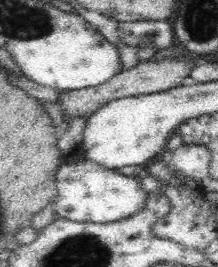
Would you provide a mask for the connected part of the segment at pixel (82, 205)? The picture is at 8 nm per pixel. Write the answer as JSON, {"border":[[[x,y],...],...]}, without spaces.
{"border":[[[72,157],[61,162],[56,171],[57,197],[50,204],[55,217],[78,223],[110,223],[134,217],[146,207],[148,194],[133,176],[120,175],[88,159],[74,161]]]}

